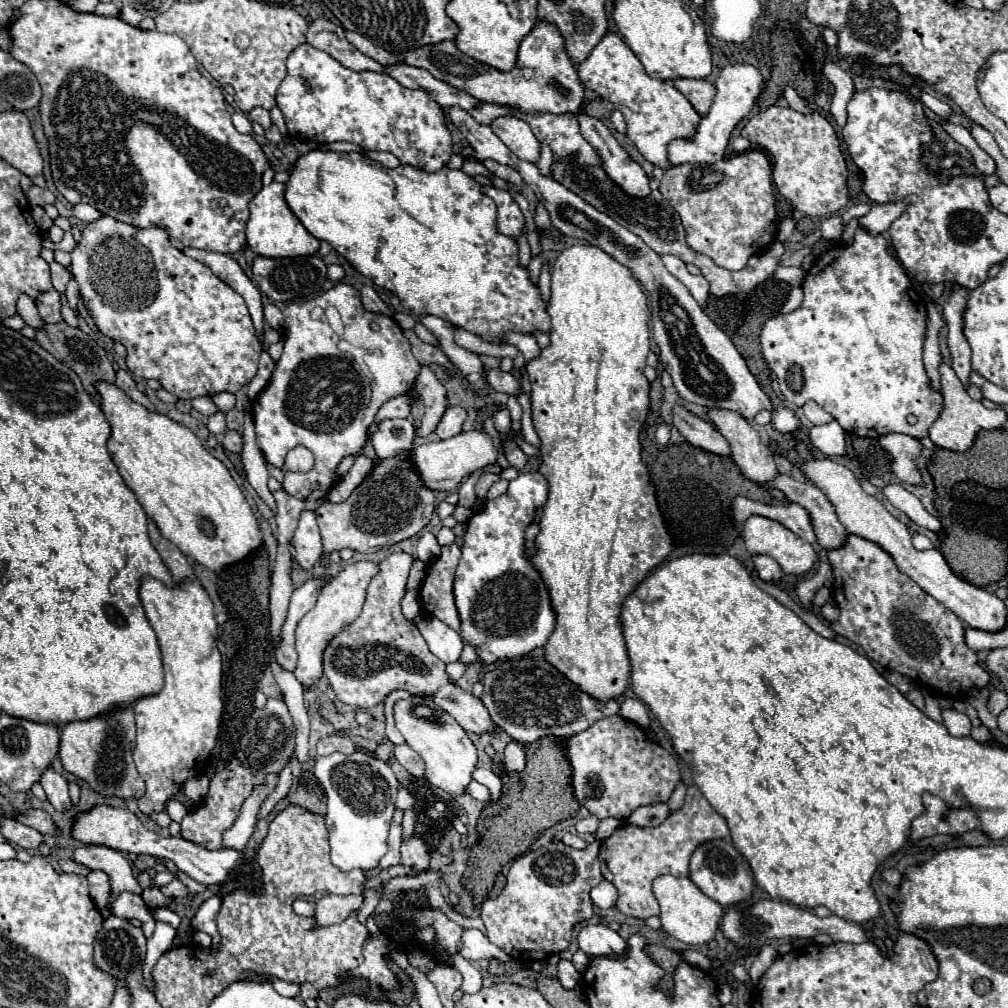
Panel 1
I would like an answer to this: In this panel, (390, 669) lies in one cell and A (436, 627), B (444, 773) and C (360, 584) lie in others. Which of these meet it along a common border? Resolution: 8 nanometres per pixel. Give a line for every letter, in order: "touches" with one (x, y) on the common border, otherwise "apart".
A: touches (426, 643)
B: touches (449, 714)
C: touches (353, 621)

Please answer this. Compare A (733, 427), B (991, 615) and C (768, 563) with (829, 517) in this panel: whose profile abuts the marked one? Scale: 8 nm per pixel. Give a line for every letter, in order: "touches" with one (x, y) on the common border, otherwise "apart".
A: touches (772, 480)
B: touches (830, 503)
C: apart

